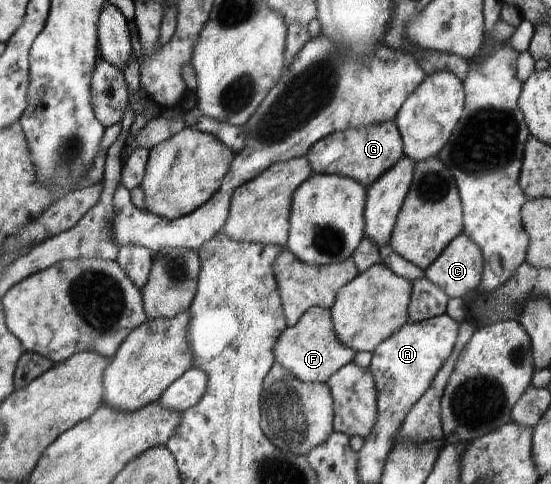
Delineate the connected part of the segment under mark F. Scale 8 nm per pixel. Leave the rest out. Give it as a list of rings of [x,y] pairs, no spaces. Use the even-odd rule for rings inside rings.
[[[321,307],[307,309],[300,321],[293,327],[287,327],[273,345],[275,363],[293,373],[301,383],[326,383],[339,369],[352,363],[355,351],[341,345],[333,333],[330,311]]]

